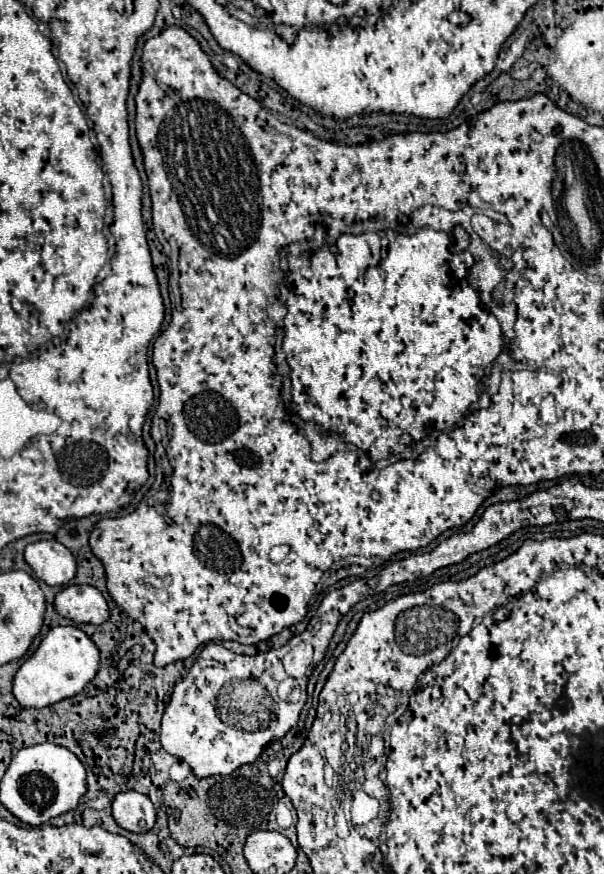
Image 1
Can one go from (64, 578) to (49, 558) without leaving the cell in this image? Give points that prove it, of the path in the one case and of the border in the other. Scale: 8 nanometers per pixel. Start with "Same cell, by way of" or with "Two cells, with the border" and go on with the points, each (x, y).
Same cell, by way of (56, 569)

